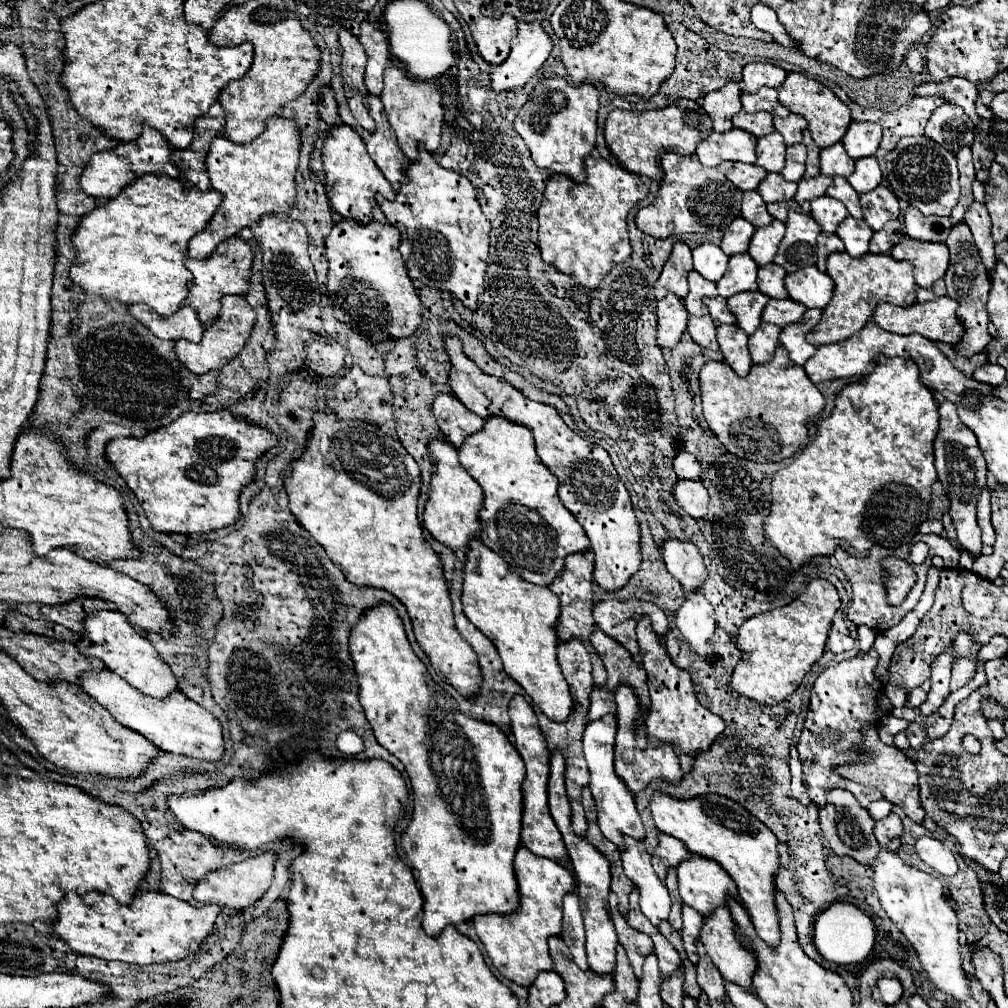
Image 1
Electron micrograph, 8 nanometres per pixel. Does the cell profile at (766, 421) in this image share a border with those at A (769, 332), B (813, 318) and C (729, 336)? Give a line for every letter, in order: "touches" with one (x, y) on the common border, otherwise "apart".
A: touches (769, 360)
B: touches (788, 356)
C: touches (734, 371)

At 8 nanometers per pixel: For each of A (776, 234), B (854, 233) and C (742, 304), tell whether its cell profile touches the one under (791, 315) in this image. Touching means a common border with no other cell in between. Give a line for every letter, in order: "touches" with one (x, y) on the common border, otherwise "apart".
A: apart
B: apart
C: touches (763, 310)

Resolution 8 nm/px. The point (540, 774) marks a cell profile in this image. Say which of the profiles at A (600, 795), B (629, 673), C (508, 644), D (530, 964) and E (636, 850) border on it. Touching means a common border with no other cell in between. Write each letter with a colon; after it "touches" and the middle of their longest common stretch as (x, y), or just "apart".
A: apart
B: apart
C: touches (531, 703)
D: touches (543, 857)
E: apart

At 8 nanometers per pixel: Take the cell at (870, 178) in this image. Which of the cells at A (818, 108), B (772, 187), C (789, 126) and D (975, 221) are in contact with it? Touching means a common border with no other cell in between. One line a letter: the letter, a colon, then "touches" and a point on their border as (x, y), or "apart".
A: apart
B: apart
C: apart
D: apart

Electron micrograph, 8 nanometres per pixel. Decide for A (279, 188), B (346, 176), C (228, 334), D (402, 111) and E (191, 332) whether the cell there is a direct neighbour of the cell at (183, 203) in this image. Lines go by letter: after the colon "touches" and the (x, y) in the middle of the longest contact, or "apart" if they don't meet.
A: touches (209, 220)
B: apart
C: apart
D: apart
E: touches (155, 310)

